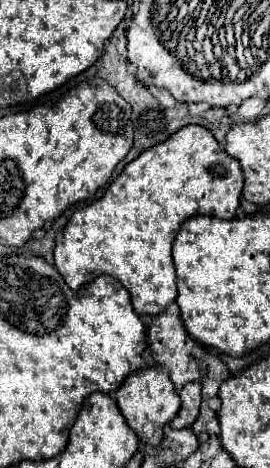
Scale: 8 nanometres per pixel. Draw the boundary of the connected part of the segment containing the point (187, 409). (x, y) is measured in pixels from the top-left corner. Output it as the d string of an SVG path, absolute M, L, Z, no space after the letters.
M189 383L179 391L181 397L181 409L175 415L175 419L169 423L173 429L187 429L193 425L193 421L199 415L199 405L201 405L201 385Z

